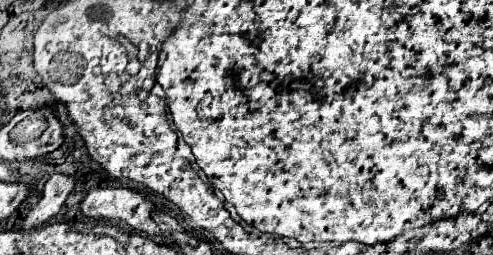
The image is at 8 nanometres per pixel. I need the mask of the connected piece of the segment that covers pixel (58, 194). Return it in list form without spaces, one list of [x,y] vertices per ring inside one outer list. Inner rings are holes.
[[[52,174],[44,186],[42,200],[28,212],[28,216],[22,222],[22,228],[32,230],[32,228],[46,224],[52,216],[58,214],[60,206],[64,204],[64,200],[72,192],[72,188],[74,188],[74,178],[70,178],[66,174]]]

